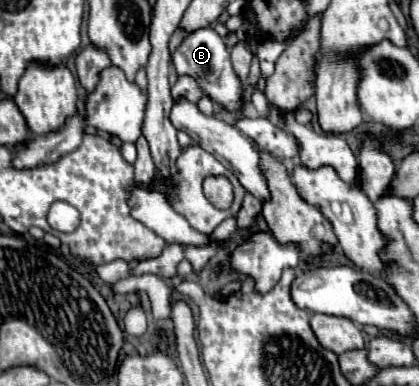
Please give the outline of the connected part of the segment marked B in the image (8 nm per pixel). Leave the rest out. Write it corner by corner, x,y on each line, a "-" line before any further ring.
210,26
188,32
186,38
182,40
182,44
174,50
172,64
174,64
176,72
178,72
178,76
182,76
182,74
194,76
198,80
200,88
204,90
204,94
208,94
220,106
224,106
228,110
238,110
242,106
244,88
242,88
242,84
238,82
238,78
236,78
236,74
232,70
230,52
224,46
224,40

